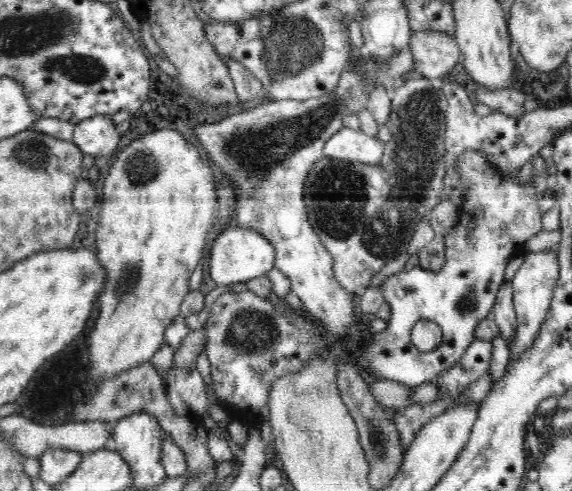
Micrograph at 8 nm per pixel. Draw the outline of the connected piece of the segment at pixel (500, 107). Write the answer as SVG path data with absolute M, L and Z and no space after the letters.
M514 87L510 89L482 89L474 91L472 96L480 103L485 103L492 110L503 113L508 117L522 117L527 112L524 110L524 103L529 95Z

